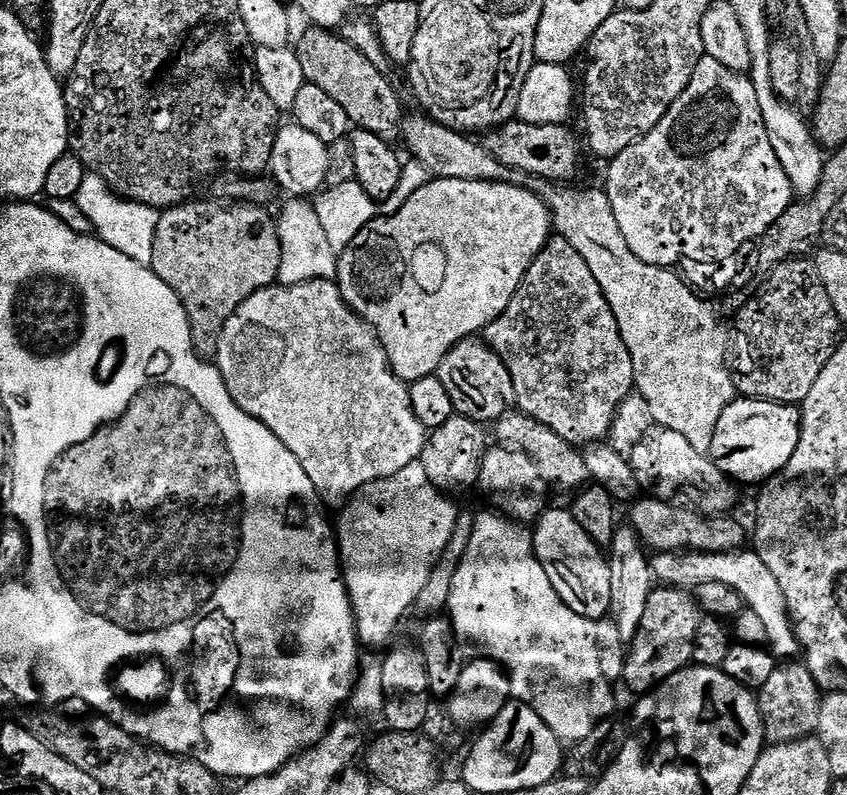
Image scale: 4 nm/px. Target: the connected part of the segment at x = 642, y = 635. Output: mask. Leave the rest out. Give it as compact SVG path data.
M667 586L653 587L638 634L634 634L626 648L623 687L628 687L635 694L651 694L671 676L689 667L694 654L694 634L698 634L701 619L700 604L691 591Z

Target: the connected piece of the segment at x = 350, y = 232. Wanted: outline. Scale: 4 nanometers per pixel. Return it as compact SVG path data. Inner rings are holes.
M415 158L409 159L409 161L404 164L404 173L398 182L398 190L394 190L394 194L390 194L386 200L379 201L379 204L370 194L366 194L366 190L362 190L362 186L355 180L342 182L333 188L325 187L315 197L314 203L318 210L318 218L322 222L322 227L326 229L326 238L329 239L330 246L334 246L334 250L338 254L344 252L346 246L350 246L350 242L356 237L358 230L365 228L378 215L378 208L385 216L394 214L399 208L406 206L406 198L410 198L410 194L414 194L414 190L428 184L430 179L428 167Z

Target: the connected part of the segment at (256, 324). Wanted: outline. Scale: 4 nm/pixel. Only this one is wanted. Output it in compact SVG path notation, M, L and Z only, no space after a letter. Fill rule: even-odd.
M335 279L311 280L301 284L273 286L250 294L250 298L246 298L246 302L242 302L242 306L238 306L236 313L226 322L224 335L220 338L214 363L220 369L236 404L251 416L261 420L272 432L275 432L276 437L292 451L294 458L298 458L298 462L302 462L302 470L306 470L306 474L310 474L310 482L314 482L314 490L318 490L321 501L329 509L343 509L344 505L367 484L373 484L376 480L385 480L396 474L398 470L404 470L406 466L420 459L424 449L426 429L418 420L418 414L414 412L410 404L409 385L405 384L404 380L392 368L388 351L384 348L376 331L372 329L371 324L368 324L340 297L340 287L336 285Z

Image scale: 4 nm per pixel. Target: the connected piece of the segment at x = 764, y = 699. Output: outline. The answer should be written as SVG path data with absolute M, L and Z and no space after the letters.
M803 662L781 663L774 674L770 674L766 686L758 690L760 721L764 727L765 741L773 745L809 739L820 726L821 699L822 690L816 685L810 670Z

